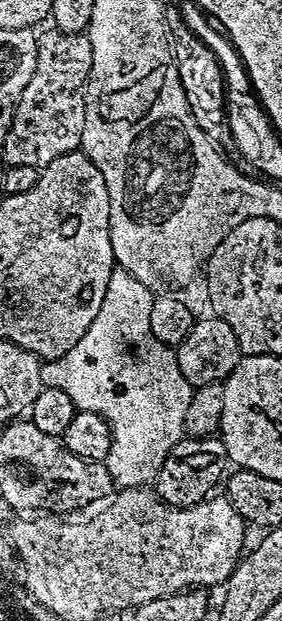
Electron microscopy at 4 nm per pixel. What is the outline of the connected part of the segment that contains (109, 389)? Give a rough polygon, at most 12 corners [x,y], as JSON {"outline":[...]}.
{"outline":[[116,267],[41,381],[113,433],[121,490],[153,484],[193,387],[152,333],[155,292]]}

